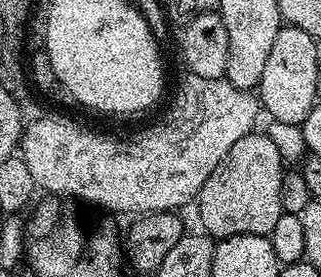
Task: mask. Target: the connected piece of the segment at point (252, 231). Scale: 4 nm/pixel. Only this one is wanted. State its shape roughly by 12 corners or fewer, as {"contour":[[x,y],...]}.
{"contour":[[265,131],[220,158],[196,197],[214,238],[269,236],[284,161]]}

